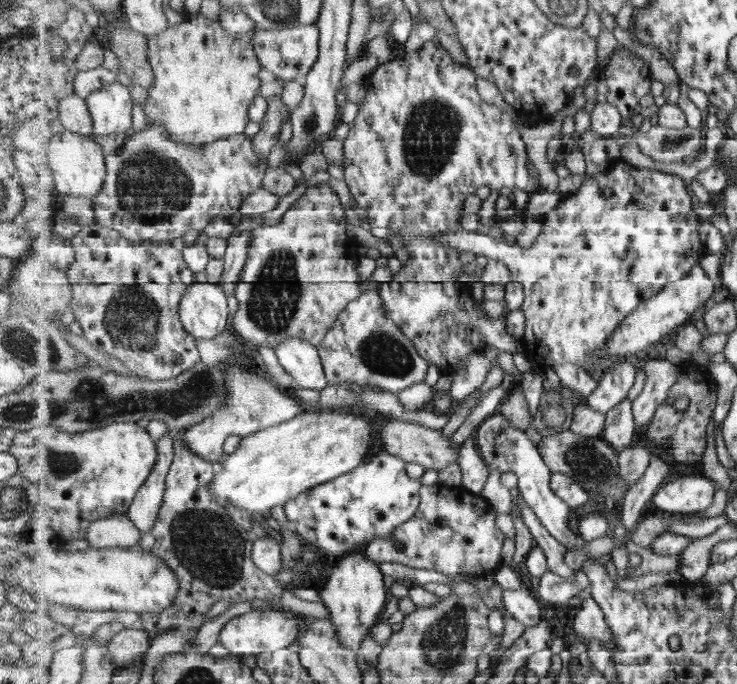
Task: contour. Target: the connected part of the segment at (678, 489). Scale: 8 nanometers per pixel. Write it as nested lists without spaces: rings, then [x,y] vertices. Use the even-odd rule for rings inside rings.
[[[703,474],[669,479],[655,494],[652,504],[666,516],[686,516],[713,505],[716,484]]]

